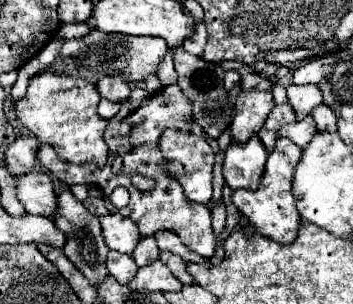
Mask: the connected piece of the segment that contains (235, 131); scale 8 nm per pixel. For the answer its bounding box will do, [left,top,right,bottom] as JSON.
[230,90,274,140]

